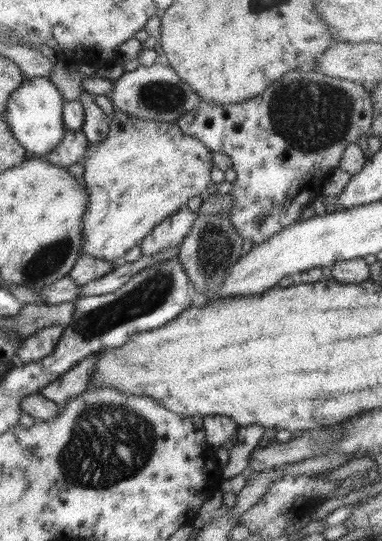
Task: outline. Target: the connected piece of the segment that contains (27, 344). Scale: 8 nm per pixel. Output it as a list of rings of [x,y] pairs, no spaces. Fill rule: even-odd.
[[[62,326],[45,327],[21,341],[16,355],[23,364],[40,362],[54,351],[64,331]]]

